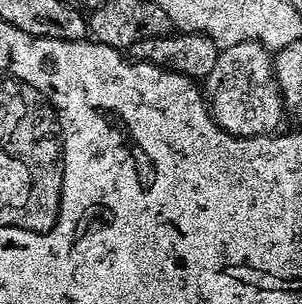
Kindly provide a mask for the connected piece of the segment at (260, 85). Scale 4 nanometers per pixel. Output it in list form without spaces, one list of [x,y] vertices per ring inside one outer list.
[[[258,42],[232,44],[219,49],[216,65],[204,79],[204,97],[214,123],[237,138],[273,135],[281,127],[278,125],[282,118],[284,122],[282,95],[274,81],[272,54]]]

